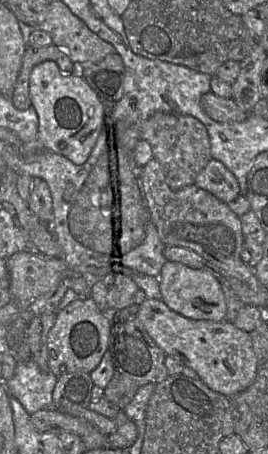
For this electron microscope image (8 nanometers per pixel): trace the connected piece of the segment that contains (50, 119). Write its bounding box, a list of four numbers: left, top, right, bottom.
[29,60,103,167]

